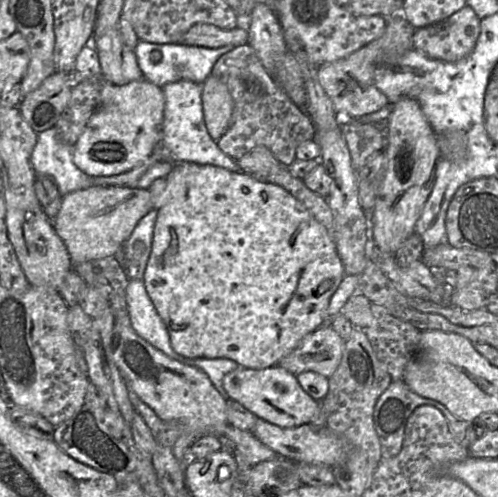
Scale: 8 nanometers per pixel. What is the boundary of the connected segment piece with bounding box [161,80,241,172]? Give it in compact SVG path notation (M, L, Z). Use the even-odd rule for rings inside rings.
M187 80L168 83L162 87L165 96L161 143L176 162L193 162L241 171L236 161L226 155L208 133L203 115L202 84Z

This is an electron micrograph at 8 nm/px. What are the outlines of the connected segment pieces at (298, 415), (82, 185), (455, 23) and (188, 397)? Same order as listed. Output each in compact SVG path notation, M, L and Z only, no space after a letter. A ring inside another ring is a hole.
M279 365L259 370L239 366L224 376L223 387L230 399L243 405L258 418L282 428L310 424L319 415L320 401L303 390L296 375Z
M54 127L38 134L31 154L35 174L51 176L61 197L95 186L94 178L82 172L73 161L74 146L60 140Z
M465 5L443 21L416 28L413 49L432 59L456 62L473 50L480 32L480 19Z
M129 313L115 320L110 346L110 360L117 367L125 383L146 403L163 421L173 421L184 426L184 432L174 444L172 450L183 471L188 464L183 462L184 451L194 441L204 435L221 434L228 420L226 416L226 398L214 387L210 378L202 370L171 359L149 342L141 338L132 328Z

